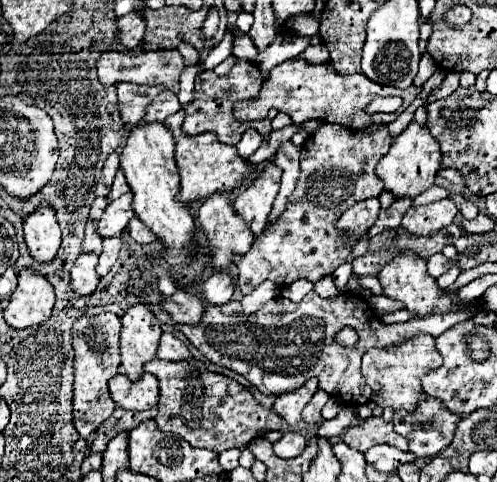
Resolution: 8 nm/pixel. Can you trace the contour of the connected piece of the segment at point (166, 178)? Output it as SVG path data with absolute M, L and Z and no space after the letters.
M162 121L140 123L134 129L130 129L130 133L128 133L126 145L120 153L120 169L124 171L126 181L134 193L132 207L134 207L136 215L168 247L166 261L172 265L172 273L176 277L184 277L178 281L182 285L186 285L186 283L192 283L204 271L206 257L200 255L196 263L192 263L188 259L188 255L194 253L194 249L190 245L190 233L194 229L194 221L192 221L188 207L184 203L174 201L174 195L178 193L180 175L178 175L172 151L174 151L174 139L172 139L170 129Z

